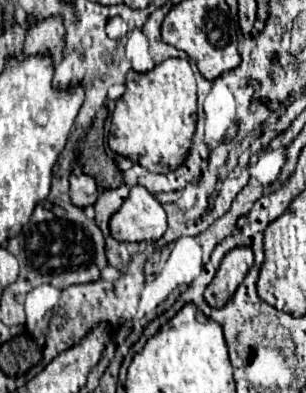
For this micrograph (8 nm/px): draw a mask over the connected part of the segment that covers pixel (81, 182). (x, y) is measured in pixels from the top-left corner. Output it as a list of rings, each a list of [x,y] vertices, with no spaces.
[[[70,175],[70,199],[76,207],[94,205],[98,197],[96,181],[90,175]]]

